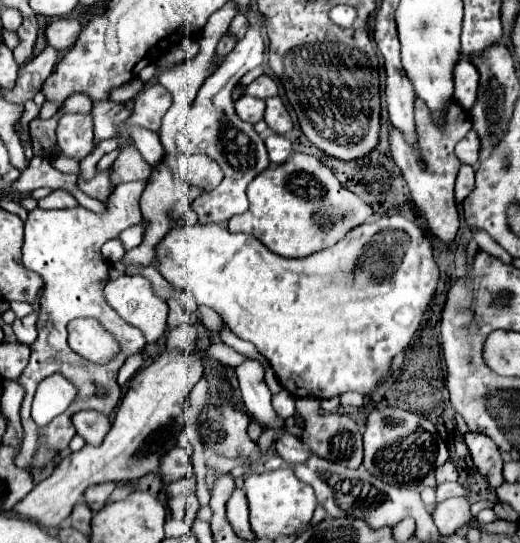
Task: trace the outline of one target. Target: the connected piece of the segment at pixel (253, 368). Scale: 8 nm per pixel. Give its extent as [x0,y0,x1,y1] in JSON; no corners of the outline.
[237,361,283,427]

